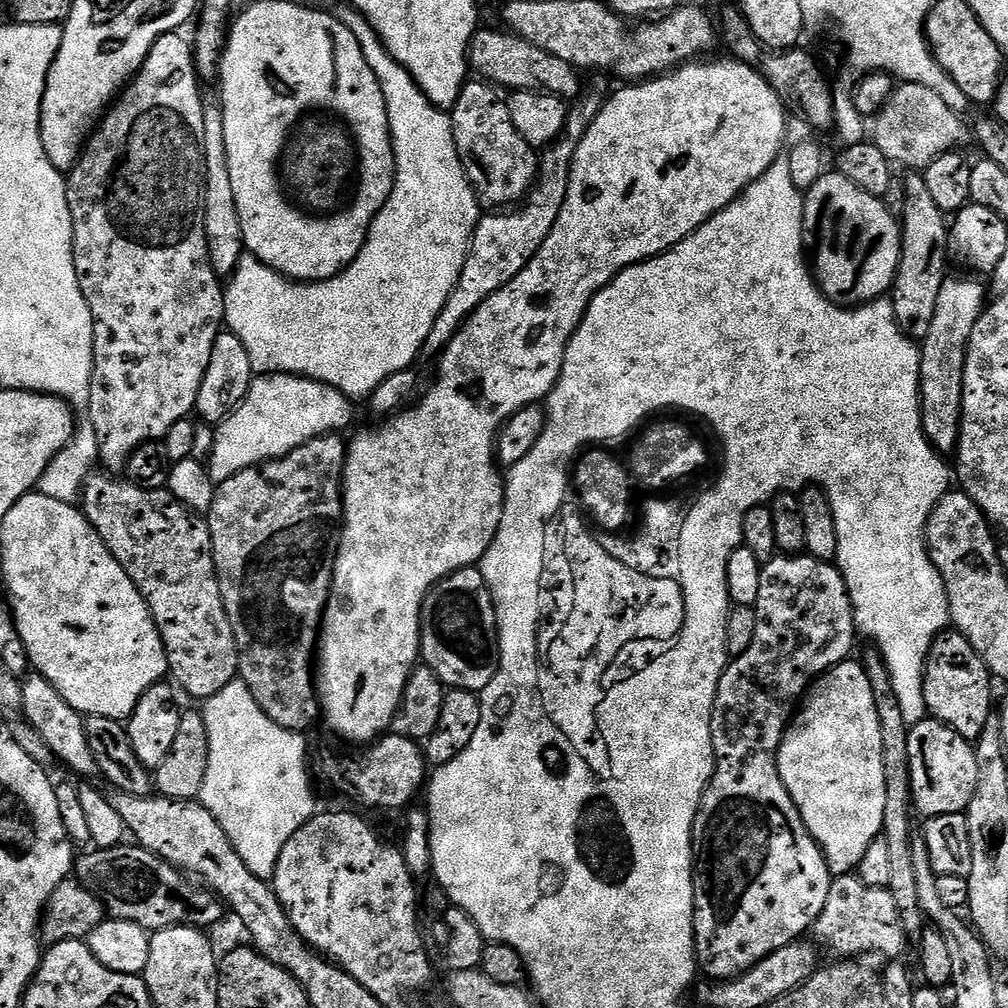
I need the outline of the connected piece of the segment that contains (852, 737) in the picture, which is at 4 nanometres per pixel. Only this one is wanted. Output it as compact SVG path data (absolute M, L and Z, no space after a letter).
M859 659L843 660L842 663L835 664L829 672L825 672L824 675L818 676L812 681L812 686L808 689L798 714L793 715L788 727L784 729L784 737L776 752L776 765L790 798L794 798L794 806L798 806L798 814L802 818L806 830L810 830L810 834L816 840L816 845L824 851L824 861L832 871L833 877L855 873L862 862L862 854L866 854L870 842L874 842L882 835L884 815L886 814L886 770L882 766L882 730L878 726L878 710L874 706L874 690L870 690L870 678L866 678L866 670Z

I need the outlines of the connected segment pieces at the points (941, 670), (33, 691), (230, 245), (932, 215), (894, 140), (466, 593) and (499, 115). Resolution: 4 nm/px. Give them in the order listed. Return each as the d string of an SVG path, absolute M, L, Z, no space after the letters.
M945 630L932 641L932 648L928 651L928 661L924 663L924 697L928 707L928 716L933 720L940 720L946 726L950 726L962 738L975 742L986 730L986 722L994 715L994 700L992 704L992 684L994 677L989 672L986 662L970 646L970 642L961 632Z
M37 672L29 673L23 681L23 706L21 708L23 717L29 724L34 726L46 744L50 746L53 757L66 764L80 778L93 779L92 776L99 775L99 768L94 754L90 751L89 739L86 738L83 715L74 710L68 702L55 690L43 675Z
M208 102L204 106L206 122L206 242L210 262L217 276L231 277L236 271L240 257L245 255L242 222L238 218L238 206L234 202L234 186L230 186L230 166L226 158L226 134L224 133L224 110L219 103Z
M908 174L903 179L906 188L906 210L899 217L902 250L890 299L896 306L896 320L900 323L900 327L913 340L922 342L930 326L934 326L934 310L938 310L938 294L942 294L942 286L950 272L948 269L950 220L940 209L938 202L934 202L923 175Z
M901 83L874 117L874 123L876 123L874 142L878 146L878 150L882 150L882 154L886 154L886 158L891 160L893 165L909 164L912 167L909 169L923 170L933 164L942 154L959 149L960 143L967 136L969 138L970 128L969 125L968 128L964 125L964 118L961 113L946 106L942 97L934 89L920 84Z
M479 567L458 570L428 591L420 615L420 660L430 670L434 670L434 674L438 674L438 678L449 689L461 688L479 694L486 686L490 686L490 682L494 682L494 674L498 674L500 665L500 635L492 595Z
M470 80L450 110L458 158L477 200L492 210L519 205L538 179L537 149L531 148L526 138L518 134L511 121L508 103L499 94L493 85L485 81Z

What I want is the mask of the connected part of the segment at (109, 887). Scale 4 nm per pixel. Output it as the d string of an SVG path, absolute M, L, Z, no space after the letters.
M121 846L118 848L101 848L88 850L84 857L74 864L74 876L86 890L93 892L104 903L105 913L114 920L138 922L149 934L163 928L176 925L193 925L201 930L208 930L211 924L218 923L226 916L223 901L211 888L201 886L193 877L183 873L179 868L158 858L153 852L147 852L139 846Z

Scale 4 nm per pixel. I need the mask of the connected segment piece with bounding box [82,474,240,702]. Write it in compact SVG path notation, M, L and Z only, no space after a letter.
M93 474L88 477L82 493L83 514L92 523L94 530L98 530L102 542L106 542L106 550L110 550L110 554L118 558L122 570L130 574L134 586L138 586L138 594L142 594L146 606L152 612L152 620L164 643L168 672L173 676L171 679L181 689L184 687L197 702L209 700L218 694L218 690L230 686L230 682L237 679L240 651L236 648L234 630L222 602L208 521L203 515L190 511L186 505L178 502L178 498L174 498L167 488L142 490L127 479L112 474L103 475Z

